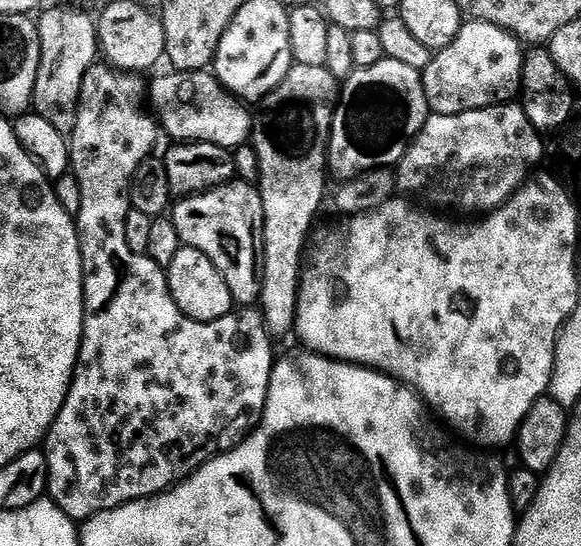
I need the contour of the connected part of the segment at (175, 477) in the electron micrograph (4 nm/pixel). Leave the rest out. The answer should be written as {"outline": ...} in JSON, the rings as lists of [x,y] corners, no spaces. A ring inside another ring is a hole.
{"outline":[[[94,65],[90,67],[89,71],[83,77],[83,89],[79,97],[79,109],[77,110],[77,120],[75,121],[75,129],[73,134],[68,136],[69,140],[69,162],[71,164],[72,174],[77,176],[79,181],[79,189],[83,193],[83,205],[79,209],[79,213],[75,217],[77,224],[77,236],[79,237],[79,245],[81,246],[81,268],[85,274],[85,324],[83,325],[83,337],[81,338],[81,352],[77,358],[77,367],[73,371],[73,382],[69,385],[69,392],[65,398],[63,409],[59,413],[59,417],[55,417],[53,428],[49,430],[48,435],[43,440],[43,450],[45,452],[45,460],[49,466],[49,490],[47,492],[48,498],[59,505],[59,509],[63,509],[63,513],[67,513],[74,521],[84,521],[92,519],[94,515],[103,513],[104,511],[113,511],[116,507],[122,507],[125,503],[134,503],[136,499],[151,499],[154,495],[160,495],[169,490],[171,487],[176,487],[177,484],[188,479],[194,471],[198,471],[204,463],[208,463],[214,455],[218,454],[219,447],[217,442],[221,439],[221,434],[232,425],[236,419],[241,419],[245,415],[245,411],[254,411],[260,413],[265,410],[265,402],[269,396],[269,382],[273,376],[273,364],[275,362],[275,354],[273,355],[274,340],[271,338],[268,331],[265,330],[265,317],[257,309],[237,309],[230,313],[227,317],[223,317],[219,321],[211,321],[210,323],[200,323],[191,317],[187,317],[179,309],[179,305],[175,305],[175,301],[169,292],[169,281],[166,272],[159,265],[155,265],[155,261],[151,261],[148,255],[140,255],[139,253],[131,253],[131,249],[127,246],[127,233],[125,232],[125,218],[131,209],[130,204],[130,187],[132,179],[135,177],[136,170],[139,169],[145,159],[150,158],[154,154],[153,143],[149,139],[145,139],[141,143],[141,147],[137,147],[137,143],[133,140],[133,127],[129,123],[139,123],[143,119],[143,111],[141,109],[141,99],[143,103],[143,94],[146,92],[147,83],[140,74],[130,73],[128,71],[118,71],[115,67],[108,65]]]}

